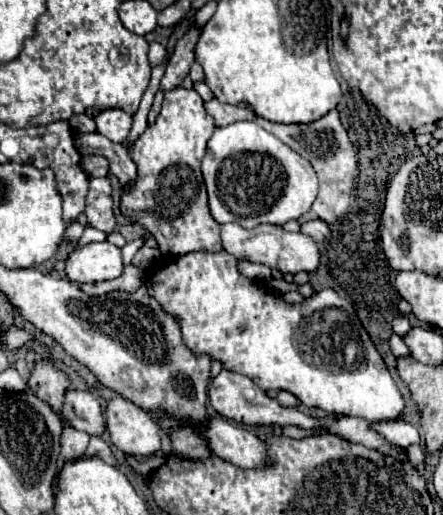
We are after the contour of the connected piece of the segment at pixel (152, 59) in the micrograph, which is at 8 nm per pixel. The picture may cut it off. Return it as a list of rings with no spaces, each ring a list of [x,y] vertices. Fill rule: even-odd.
[[[151,42],[151,44],[149,44],[149,64],[151,64],[151,66],[161,64],[163,58],[165,58],[165,54],[167,54],[167,50],[165,50],[165,46],[161,46],[159,42]]]

